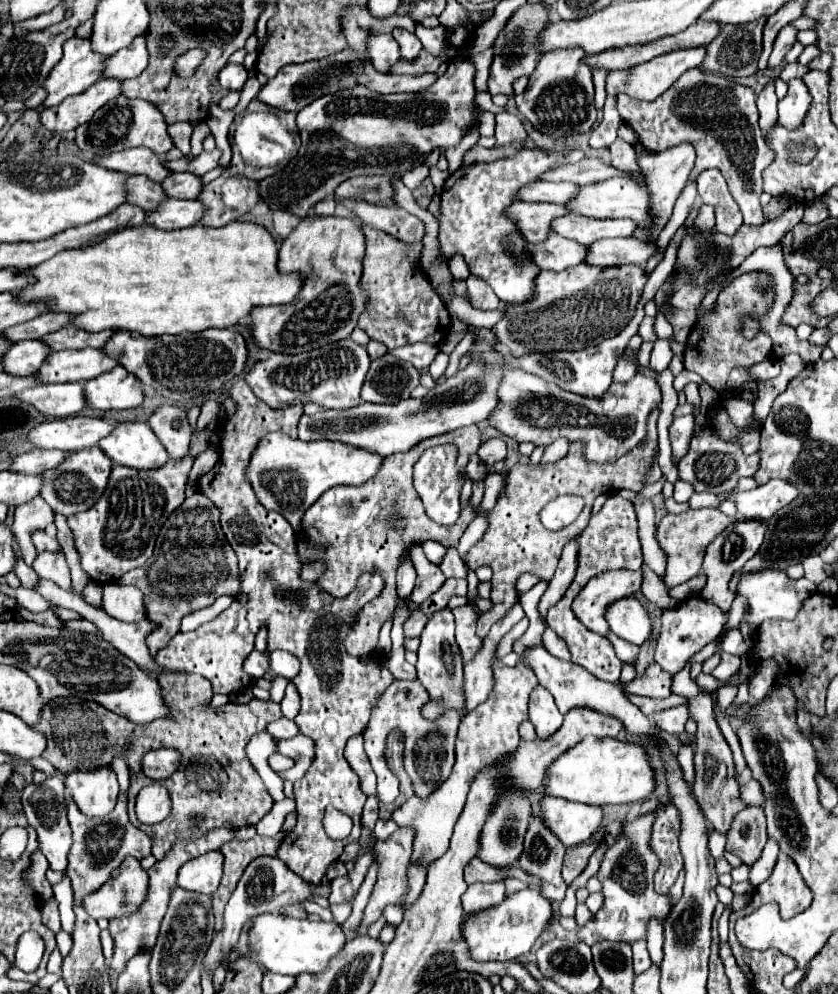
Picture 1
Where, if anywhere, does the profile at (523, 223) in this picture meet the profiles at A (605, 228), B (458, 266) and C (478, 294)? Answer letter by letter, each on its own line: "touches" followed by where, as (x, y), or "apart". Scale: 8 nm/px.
A: touches (553, 220)
B: apart
C: apart

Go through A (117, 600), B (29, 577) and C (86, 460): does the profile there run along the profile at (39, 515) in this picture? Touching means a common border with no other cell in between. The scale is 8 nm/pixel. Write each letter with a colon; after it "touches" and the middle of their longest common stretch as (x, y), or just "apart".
A: apart
B: touches (23, 559)
C: touches (47, 503)

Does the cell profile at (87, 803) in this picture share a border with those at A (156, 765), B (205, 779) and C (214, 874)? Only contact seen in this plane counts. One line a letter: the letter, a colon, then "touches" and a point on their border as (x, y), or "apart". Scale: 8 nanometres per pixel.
A: apart
B: touches (87, 769)
C: apart

